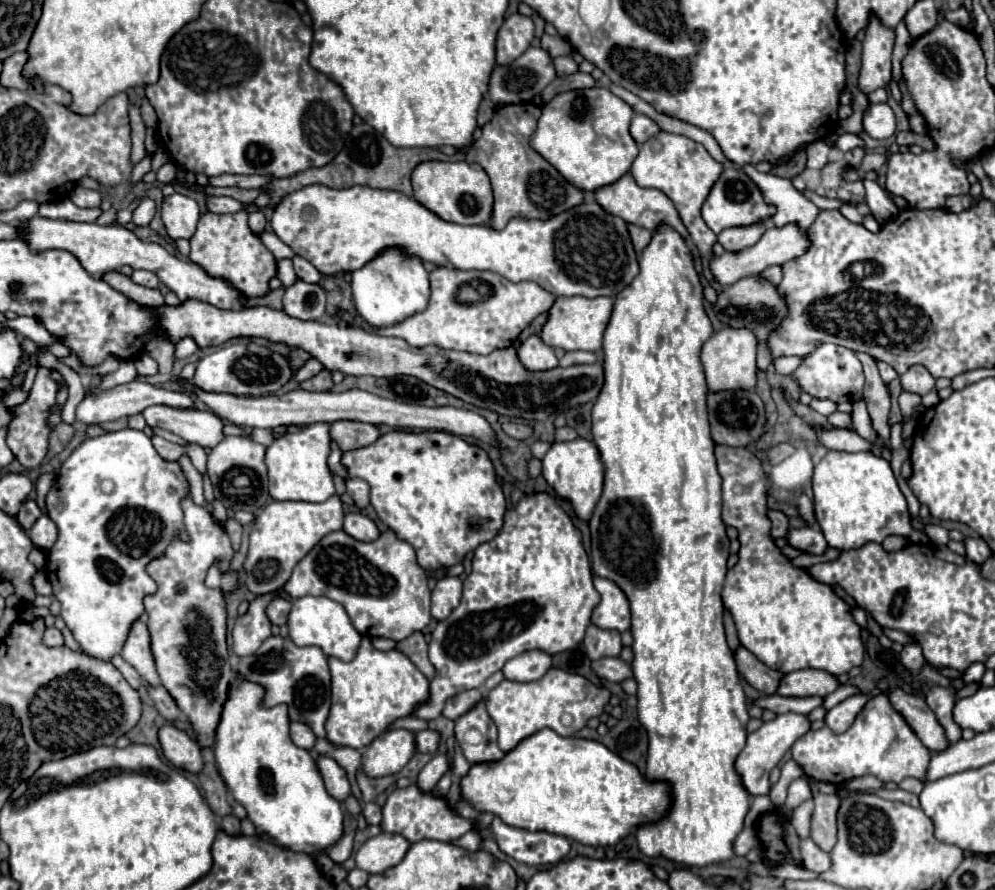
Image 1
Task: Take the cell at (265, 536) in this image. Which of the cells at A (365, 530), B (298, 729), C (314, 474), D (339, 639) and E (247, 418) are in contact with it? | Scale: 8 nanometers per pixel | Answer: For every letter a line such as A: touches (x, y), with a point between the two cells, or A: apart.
A: touches (343, 519)
B: apart
C: touches (303, 501)
D: apart
E: apart

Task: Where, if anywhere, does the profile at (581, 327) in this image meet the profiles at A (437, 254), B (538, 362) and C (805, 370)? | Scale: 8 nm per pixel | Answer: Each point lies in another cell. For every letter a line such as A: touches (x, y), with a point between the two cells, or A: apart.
A: touches (585, 297)
B: touches (546, 343)
C: apart

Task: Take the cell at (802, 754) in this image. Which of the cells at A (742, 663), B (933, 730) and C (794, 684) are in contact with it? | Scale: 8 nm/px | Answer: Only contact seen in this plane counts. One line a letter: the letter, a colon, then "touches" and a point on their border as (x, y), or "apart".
A: apart
B: touches (907, 723)
C: apart

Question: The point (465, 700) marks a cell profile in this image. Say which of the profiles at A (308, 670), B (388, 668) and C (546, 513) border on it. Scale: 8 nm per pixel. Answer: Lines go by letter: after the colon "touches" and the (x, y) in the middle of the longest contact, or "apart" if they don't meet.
A: apart
B: apart
C: touches (457, 693)

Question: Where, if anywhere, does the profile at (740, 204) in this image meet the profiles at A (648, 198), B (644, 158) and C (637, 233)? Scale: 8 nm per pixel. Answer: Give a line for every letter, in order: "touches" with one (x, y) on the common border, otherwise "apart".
A: apart
B: touches (704, 202)
C: apart

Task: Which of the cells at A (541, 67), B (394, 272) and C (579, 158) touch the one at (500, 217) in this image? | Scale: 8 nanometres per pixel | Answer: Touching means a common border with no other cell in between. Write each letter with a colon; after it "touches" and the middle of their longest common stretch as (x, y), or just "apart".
A: touches (515, 103)
B: apart
C: touches (548, 160)

